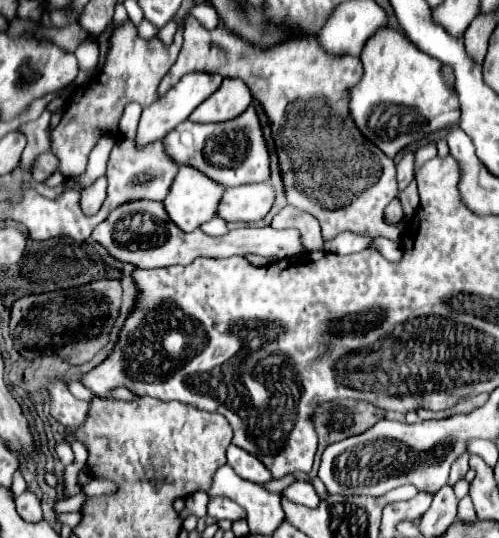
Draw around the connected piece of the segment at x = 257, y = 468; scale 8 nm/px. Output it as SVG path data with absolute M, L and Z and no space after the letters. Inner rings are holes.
M230 445L228 447L228 465L246 481L252 483L266 483L272 479L272 473L268 473L268 469L262 465L260 459L256 459L254 455L250 455L248 451Z

